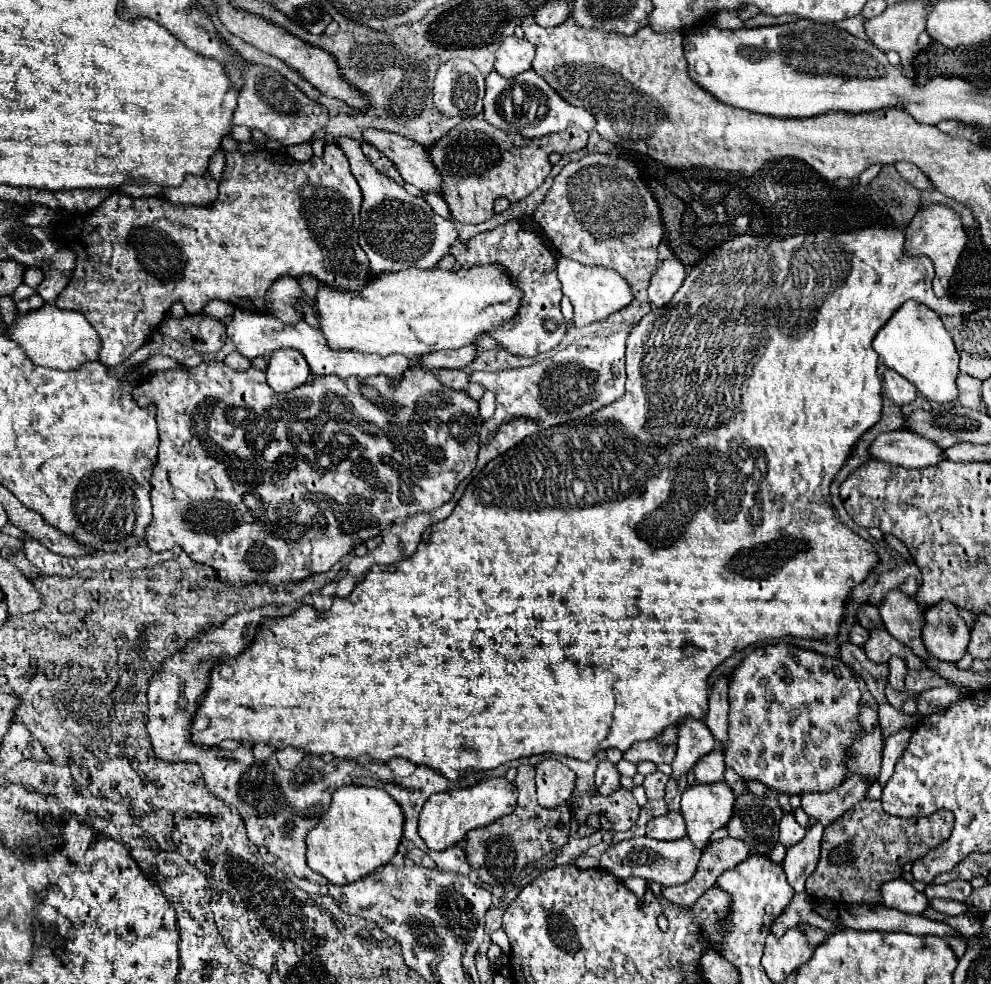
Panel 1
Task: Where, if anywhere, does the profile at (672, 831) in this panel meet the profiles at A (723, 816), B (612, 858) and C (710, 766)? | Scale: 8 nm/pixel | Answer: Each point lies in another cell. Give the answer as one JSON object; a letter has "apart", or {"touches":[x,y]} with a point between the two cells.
{"A":{"touches":[684,823]},"B":{"touches":[664,840]},"C":"apart"}

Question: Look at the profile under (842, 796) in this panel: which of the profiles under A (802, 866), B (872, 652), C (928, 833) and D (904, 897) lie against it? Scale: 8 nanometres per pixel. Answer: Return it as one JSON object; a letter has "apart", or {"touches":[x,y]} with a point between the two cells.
{"A":{"touches":[819,823]},"B":"apart","C":{"touches":[845,812]},"D":"apart"}

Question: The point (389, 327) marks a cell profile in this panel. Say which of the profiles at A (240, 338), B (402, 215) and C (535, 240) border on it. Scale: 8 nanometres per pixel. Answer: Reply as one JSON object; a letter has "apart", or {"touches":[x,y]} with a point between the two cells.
{"A":{"touches":[360,351]},"B":{"touches":[402,269]},"C":{"touches":[508,278]}}

